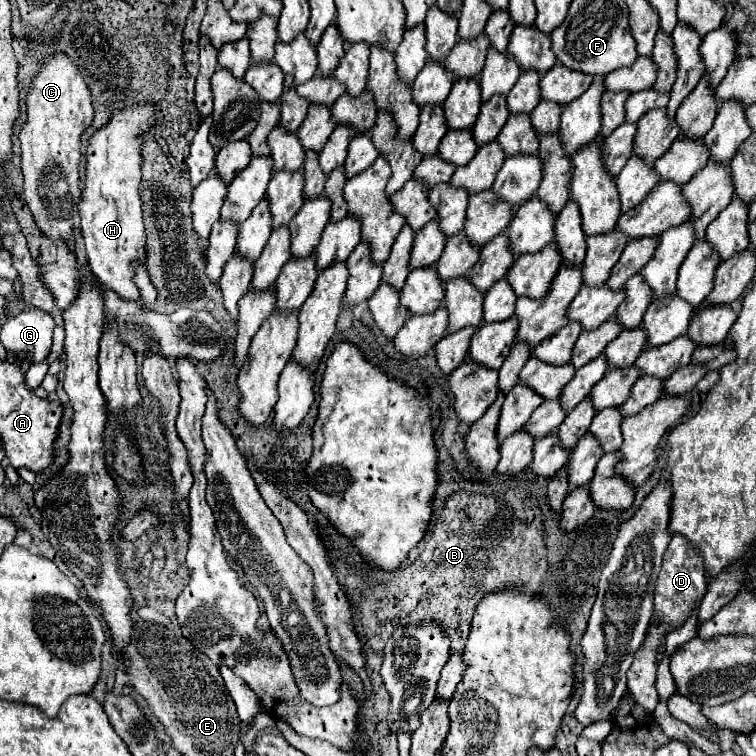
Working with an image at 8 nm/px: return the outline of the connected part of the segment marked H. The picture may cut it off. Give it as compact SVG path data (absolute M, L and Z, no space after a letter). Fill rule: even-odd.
M151 104L115 110L111 120L89 138L87 146L87 170L79 202L85 252L89 268L99 284L115 290L125 300L139 300L131 264L145 254L145 230L139 198L141 136L151 126L155 126L155 108Z

